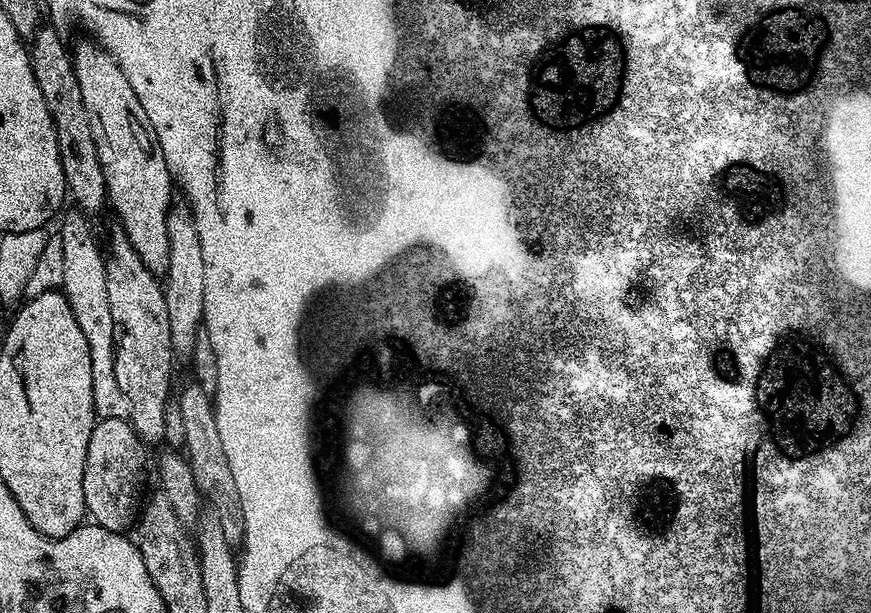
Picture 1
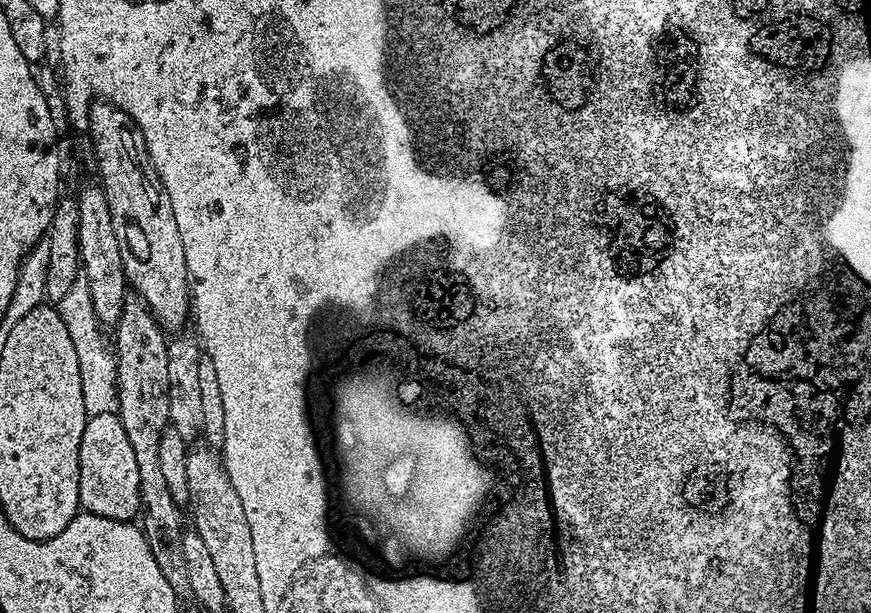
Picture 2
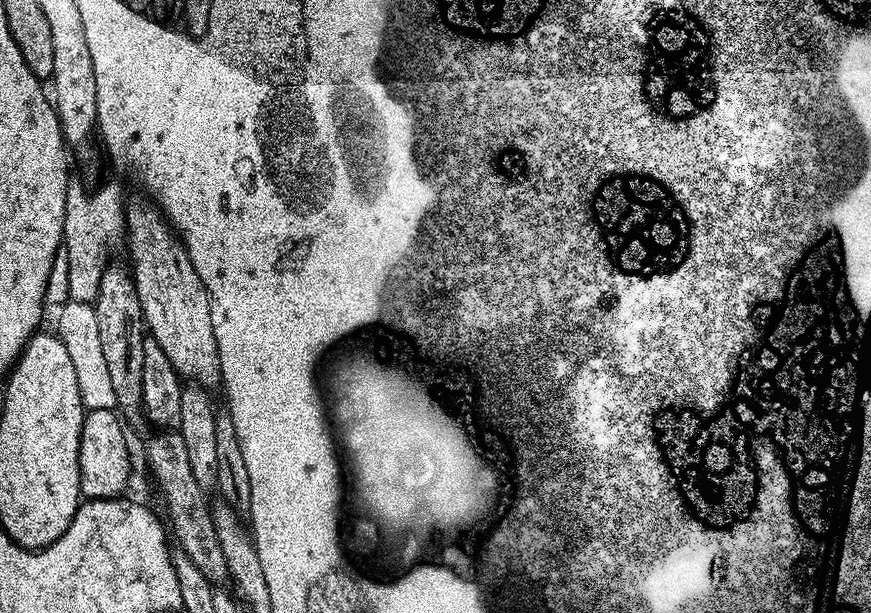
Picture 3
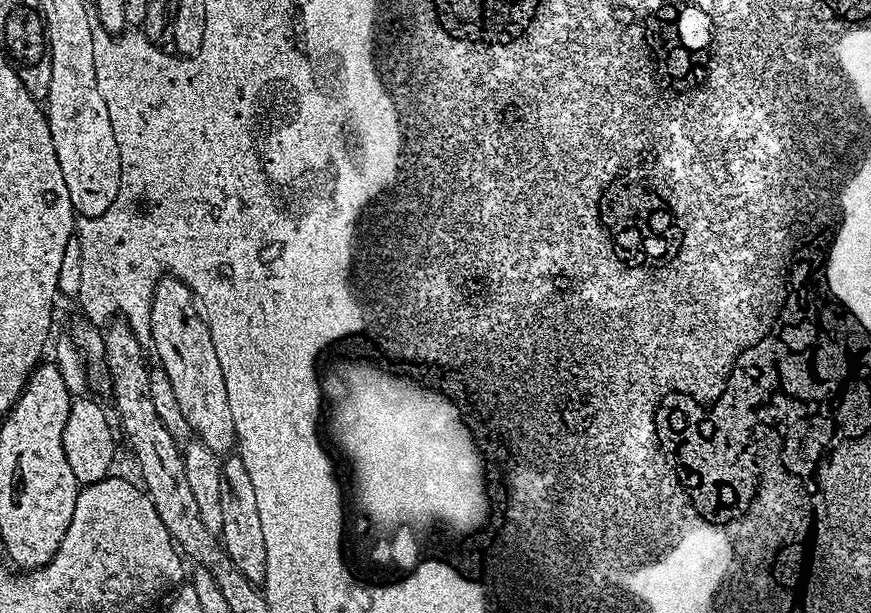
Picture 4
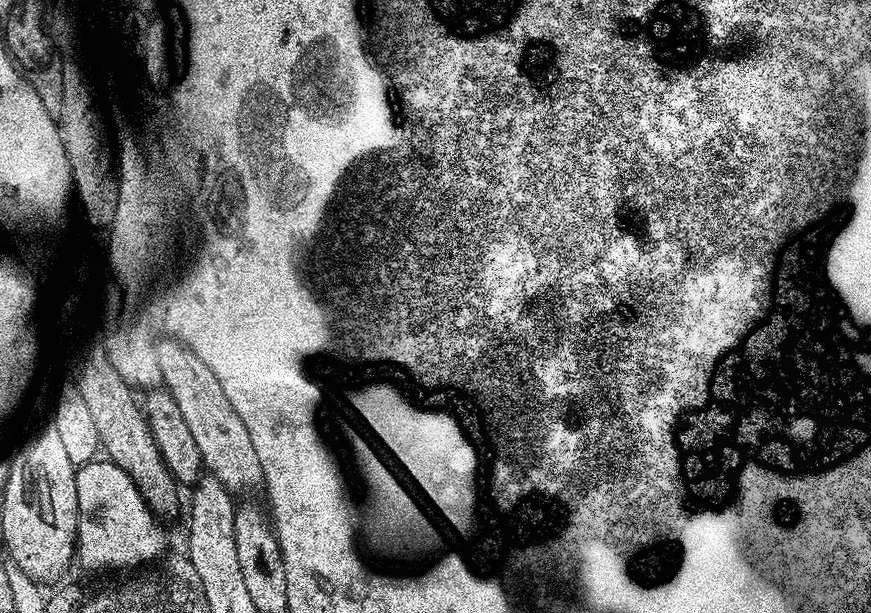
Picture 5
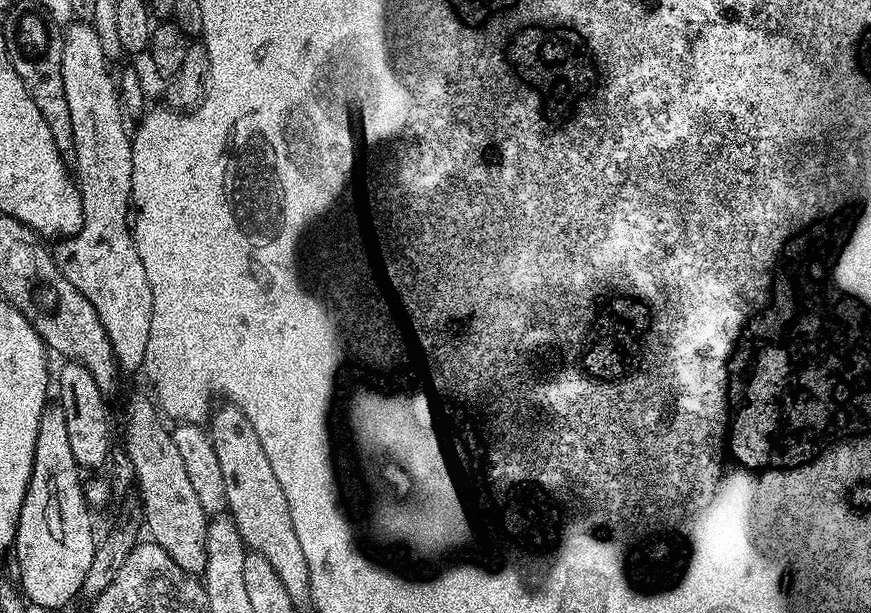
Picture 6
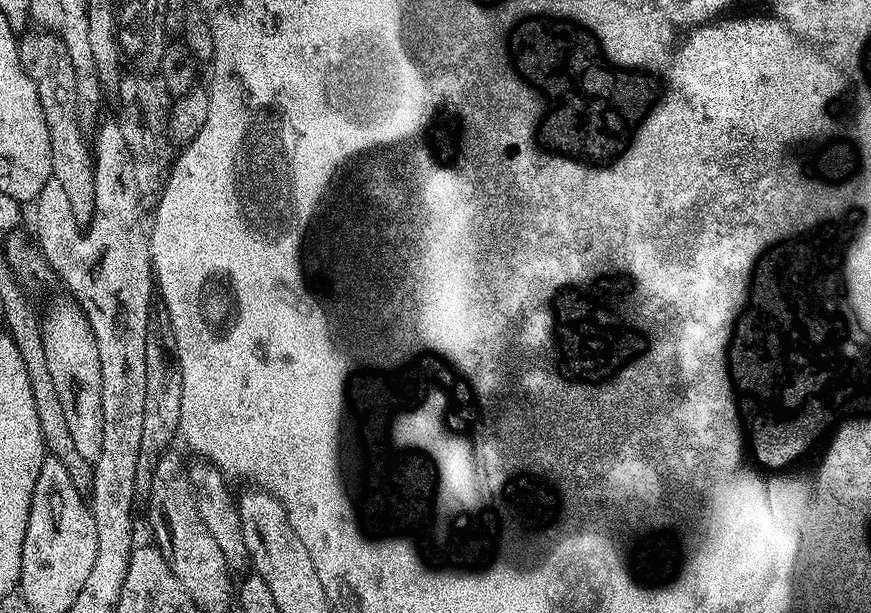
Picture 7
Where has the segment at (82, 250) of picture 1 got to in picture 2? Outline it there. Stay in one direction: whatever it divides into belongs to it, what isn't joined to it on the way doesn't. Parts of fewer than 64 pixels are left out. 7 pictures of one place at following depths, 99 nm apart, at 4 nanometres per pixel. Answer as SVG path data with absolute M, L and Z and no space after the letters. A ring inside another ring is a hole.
M78 278L69 292L58 301L60 317L70 330L70 340L78 353L78 368L82 374L82 400L86 402L89 416L119 413L121 373L118 371L118 356L113 345L104 337L105 325L94 310L94 298L87 279Z

